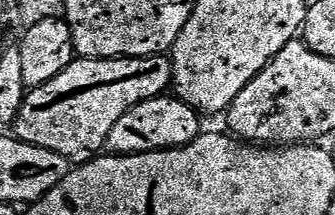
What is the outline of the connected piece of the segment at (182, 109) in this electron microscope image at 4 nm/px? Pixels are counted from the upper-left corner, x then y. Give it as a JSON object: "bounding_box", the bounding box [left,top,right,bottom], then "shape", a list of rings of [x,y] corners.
{"bounding_box":[107,95,201,155],"shape":[[[164,95],[154,97],[137,107],[133,107],[119,120],[117,127],[107,140],[107,149],[115,155],[133,153],[159,153],[163,149],[180,149],[193,143],[201,135],[200,114],[190,105],[180,101],[178,96]]]}

